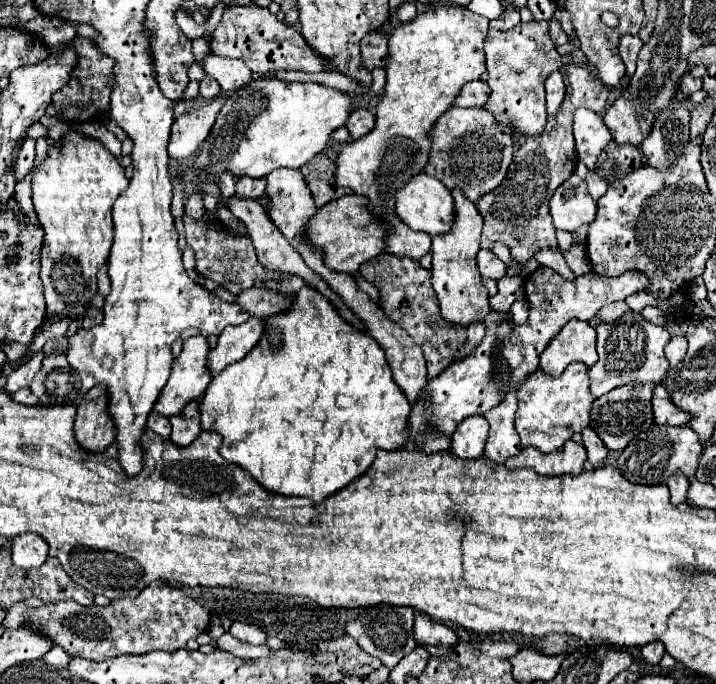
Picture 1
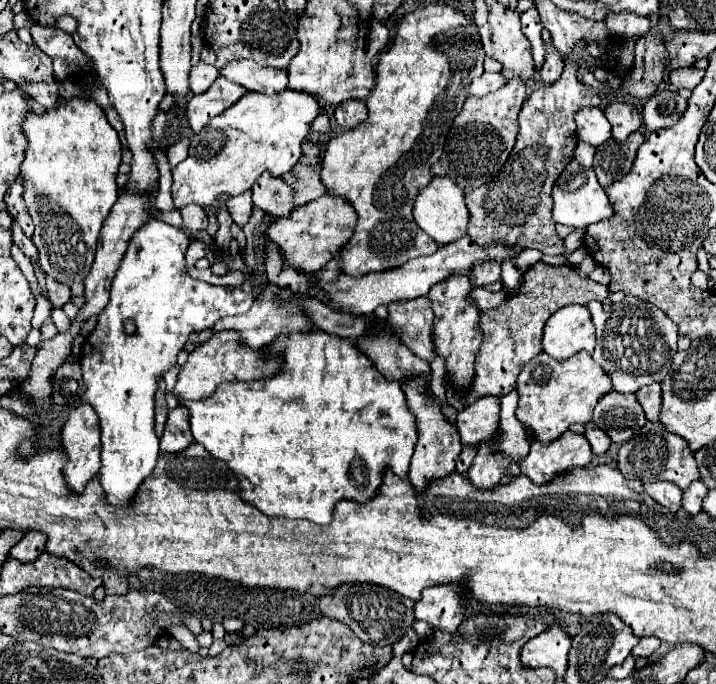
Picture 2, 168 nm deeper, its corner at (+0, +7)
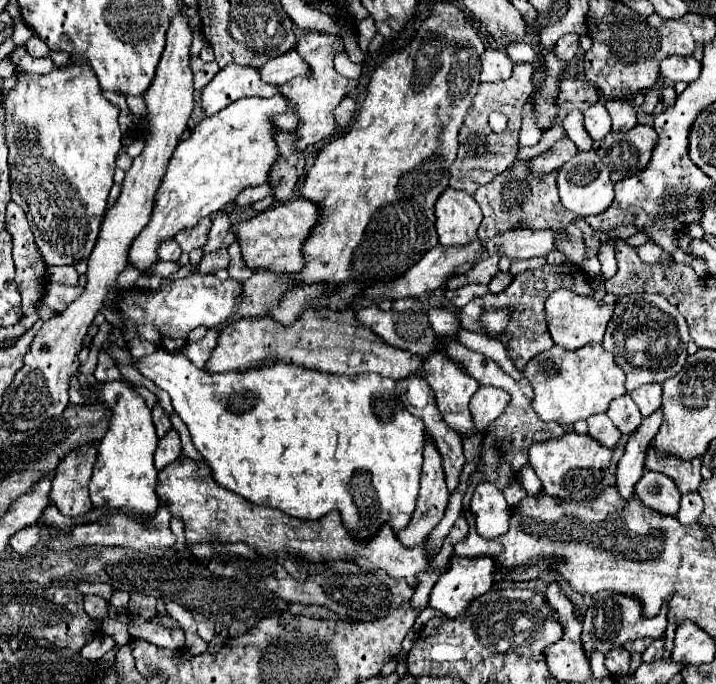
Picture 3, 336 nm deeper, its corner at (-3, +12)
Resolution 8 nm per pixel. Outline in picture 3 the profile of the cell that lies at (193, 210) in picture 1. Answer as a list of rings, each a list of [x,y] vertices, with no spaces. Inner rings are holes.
[[[203,218],[189,232],[179,232],[179,236],[175,236],[175,242],[179,244],[179,248],[183,252],[191,252],[195,248],[203,248],[205,242],[207,242],[209,230],[211,230],[211,218]]]

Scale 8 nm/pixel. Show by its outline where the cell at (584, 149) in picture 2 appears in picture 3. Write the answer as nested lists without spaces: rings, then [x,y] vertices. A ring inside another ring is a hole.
[[[581,110],[569,112],[563,120],[563,128],[565,128],[565,134],[577,144],[579,150],[591,150],[593,140],[591,140],[591,136],[587,136],[587,130],[583,128],[583,112]]]

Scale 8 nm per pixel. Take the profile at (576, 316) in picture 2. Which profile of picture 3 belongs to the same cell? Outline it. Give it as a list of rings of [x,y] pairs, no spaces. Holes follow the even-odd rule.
[[[561,288],[561,290],[555,290],[545,300],[545,310],[547,310],[547,326],[553,342],[557,346],[563,346],[565,350],[577,350],[585,344],[603,340],[605,328],[611,322],[615,312],[615,304],[603,304],[591,296],[579,296],[573,290]]]

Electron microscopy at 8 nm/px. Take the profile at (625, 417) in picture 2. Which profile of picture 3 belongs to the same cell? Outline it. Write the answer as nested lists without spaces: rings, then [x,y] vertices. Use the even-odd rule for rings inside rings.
[[[629,394],[609,404],[607,416],[613,420],[613,424],[619,428],[621,434],[633,434],[641,424],[641,412],[639,408],[635,408],[635,402],[631,400]]]

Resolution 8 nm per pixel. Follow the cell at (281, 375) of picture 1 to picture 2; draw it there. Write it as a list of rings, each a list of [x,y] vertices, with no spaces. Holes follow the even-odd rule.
[[[316,329],[316,331],[302,331],[302,333],[286,333],[284,337],[280,335],[262,351],[265,355],[266,353],[282,355],[282,367],[284,369],[278,371],[274,377],[258,379],[252,383],[224,383],[214,391],[214,395],[200,399],[200,401],[182,401],[182,405],[188,407],[188,411],[190,411],[190,427],[192,427],[194,441],[204,445],[214,457],[218,457],[230,465],[230,469],[240,479],[242,497],[246,501],[252,501],[252,505],[258,505],[258,509],[268,513],[270,517],[280,515],[280,517],[288,517],[288,519],[310,519],[318,525],[328,525],[328,521],[332,521],[334,505],[340,499],[352,499],[358,503],[370,501],[382,483],[382,473],[386,467],[390,467],[400,477],[408,477],[410,457],[412,457],[412,451],[414,451],[414,445],[418,439],[414,415],[410,413],[410,409],[406,405],[406,397],[400,389],[400,383],[392,381],[392,379],[386,381],[384,375],[380,375],[378,369],[374,369],[374,363],[368,359],[368,355],[364,355],[354,345],[354,341],[342,339],[342,337],[332,335],[332,333],[324,333],[322,329]]]

